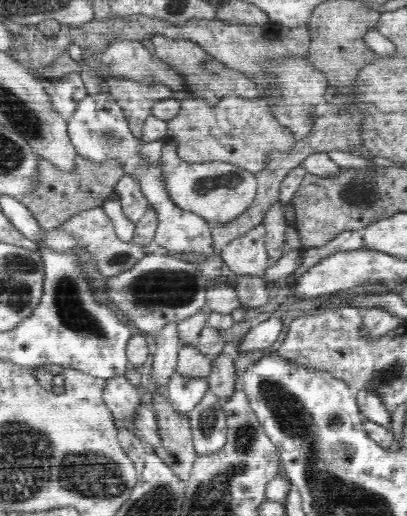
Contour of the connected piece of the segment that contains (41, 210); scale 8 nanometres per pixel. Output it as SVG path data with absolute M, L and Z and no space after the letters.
M78 155L71 171L58 169L52 161L40 156L38 160L37 185L33 191L18 197L19 201L31 212L42 230L48 231L60 227L62 222L73 218L80 212L88 211L96 206L102 207L105 200L115 191L118 180L124 176L121 160L106 159L94 162L88 157Z

